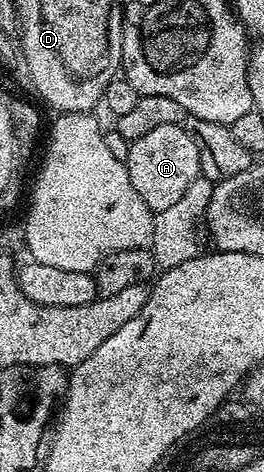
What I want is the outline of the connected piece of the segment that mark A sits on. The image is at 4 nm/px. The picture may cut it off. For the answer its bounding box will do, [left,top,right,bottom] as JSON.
[124,125,202,213]

